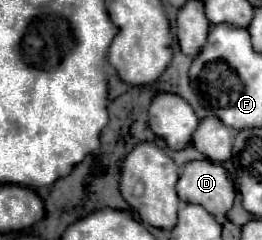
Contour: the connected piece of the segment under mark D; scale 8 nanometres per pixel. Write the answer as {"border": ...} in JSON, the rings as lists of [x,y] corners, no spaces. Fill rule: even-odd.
{"border":[[[209,159],[203,161],[191,161],[183,167],[179,183],[177,183],[177,195],[185,203],[195,203],[205,207],[211,215],[221,217],[225,215],[235,201],[235,185],[233,179],[227,175],[227,171],[219,163],[211,163]]]}

